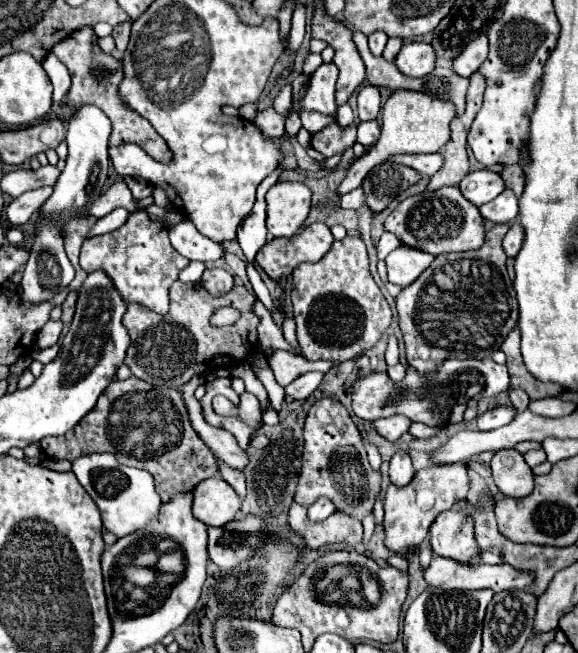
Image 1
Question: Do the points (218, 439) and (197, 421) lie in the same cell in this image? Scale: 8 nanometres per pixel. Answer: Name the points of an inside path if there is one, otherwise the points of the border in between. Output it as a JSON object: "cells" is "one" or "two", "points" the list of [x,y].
{"cells":"one","points":[[207,432]]}

